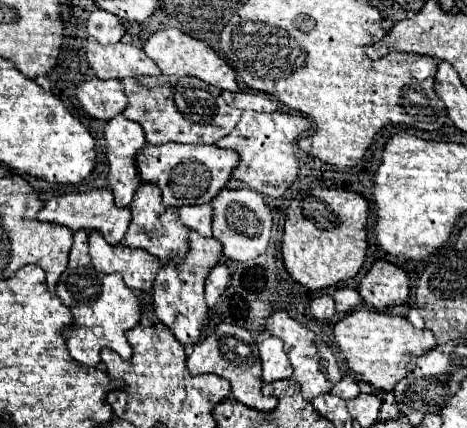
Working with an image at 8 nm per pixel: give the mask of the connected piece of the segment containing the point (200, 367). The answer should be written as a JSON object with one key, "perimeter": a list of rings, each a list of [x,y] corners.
{"perimeter":[[[220,323],[212,335],[208,335],[204,341],[194,345],[192,355],[186,361],[186,367],[190,375],[202,375],[202,373],[214,373],[230,381],[232,395],[236,401],[240,401],[246,407],[252,407],[256,411],[272,411],[278,403],[276,397],[264,397],[262,395],[262,363],[260,355],[256,351],[256,343],[244,327]]]}

